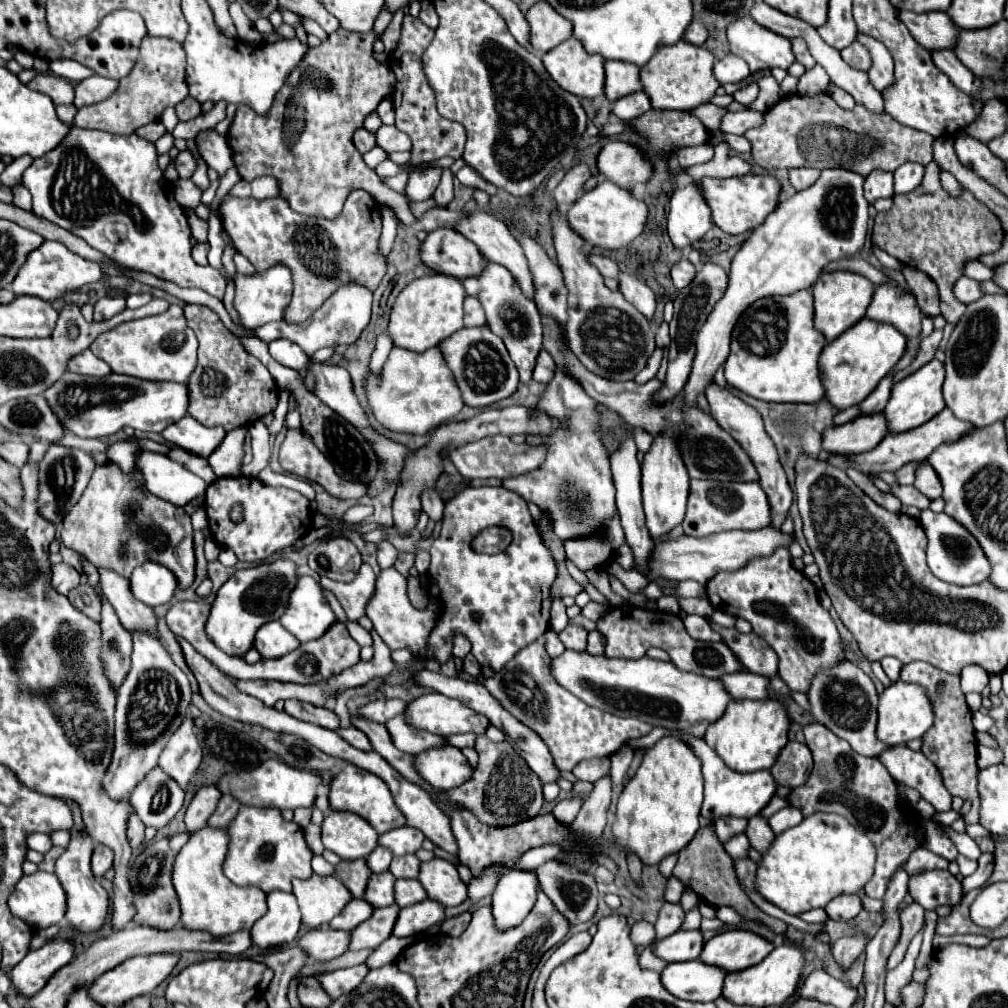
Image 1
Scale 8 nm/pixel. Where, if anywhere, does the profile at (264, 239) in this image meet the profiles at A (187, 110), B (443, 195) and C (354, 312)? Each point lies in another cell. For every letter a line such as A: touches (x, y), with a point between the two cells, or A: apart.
A: apart
B: apart
C: touches (326, 300)

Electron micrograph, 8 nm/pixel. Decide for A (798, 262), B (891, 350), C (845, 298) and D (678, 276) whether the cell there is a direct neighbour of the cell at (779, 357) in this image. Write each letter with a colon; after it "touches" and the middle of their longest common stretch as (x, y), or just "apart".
A: touches (750, 305)
B: touches (820, 370)
C: touches (813, 317)
D: apart

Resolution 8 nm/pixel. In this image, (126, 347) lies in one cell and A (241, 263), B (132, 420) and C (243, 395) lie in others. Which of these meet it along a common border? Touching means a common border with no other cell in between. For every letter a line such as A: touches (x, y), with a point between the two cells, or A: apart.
A: apart
B: touches (147, 380)
C: touches (196, 339)

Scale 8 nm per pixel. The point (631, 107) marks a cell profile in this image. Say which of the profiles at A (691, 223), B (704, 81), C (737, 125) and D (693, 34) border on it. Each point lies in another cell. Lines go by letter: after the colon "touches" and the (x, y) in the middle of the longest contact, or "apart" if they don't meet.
A: apart
B: touches (649, 98)
C: apart
D: apart

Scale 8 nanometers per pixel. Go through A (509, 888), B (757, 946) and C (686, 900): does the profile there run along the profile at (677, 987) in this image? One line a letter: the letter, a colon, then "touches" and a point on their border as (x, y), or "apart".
A: apart
B: touches (713, 965)
C: apart

